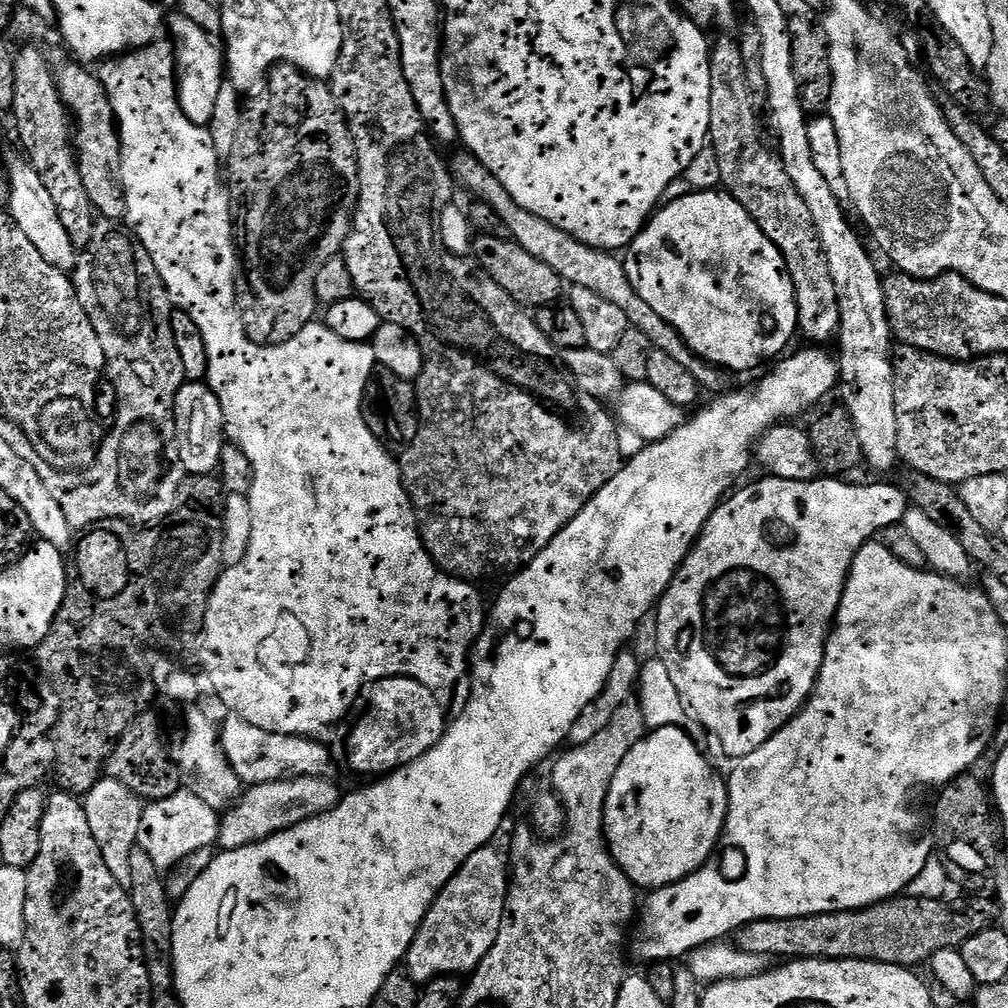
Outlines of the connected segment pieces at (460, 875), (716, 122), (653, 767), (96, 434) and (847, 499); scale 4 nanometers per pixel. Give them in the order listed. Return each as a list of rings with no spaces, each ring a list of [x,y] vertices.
[[[479,848],[446,882],[436,901],[424,916],[406,957],[406,974],[417,984],[425,984],[436,976],[471,974],[486,958],[490,946],[498,938],[504,917],[504,901],[508,898],[510,872],[506,860],[492,849]]]
[[[724,40],[721,44],[713,43],[710,48],[710,55],[708,57],[710,62],[710,126],[708,127],[708,138],[710,141],[710,152],[716,155],[716,168],[720,171],[720,180],[723,191],[732,196],[738,203],[745,208],[750,214],[750,218],[754,218],[754,222],[762,230],[762,234],[766,234],[766,238],[770,238],[770,242],[774,242],[774,246],[778,246],[778,250],[782,254],[782,258],[786,262],[786,270],[790,282],[794,286],[794,298],[796,299],[796,323],[798,325],[799,335],[805,336],[805,341],[811,342],[816,346],[827,345],[827,340],[835,341],[840,331],[840,311],[838,310],[838,302],[836,301],[836,287],[834,286],[834,278],[830,278],[830,266],[824,257],[824,251],[820,245],[818,234],[814,230],[814,218],[810,218],[810,210],[806,206],[806,202],[802,202],[802,194],[798,194],[798,190],[794,190],[794,182],[790,182],[790,174],[786,174],[786,166],[780,161],[779,155],[775,151],[772,152],[764,145],[764,140],[760,137],[760,124],[756,121],[758,116],[758,109],[752,105],[752,95],[748,89],[748,79],[746,78],[746,66],[742,58],[742,50],[739,43]]]
[[[657,728],[649,731],[644,739],[638,741],[622,758],[622,766],[618,766],[618,774],[610,782],[610,790],[606,798],[604,807],[604,838],[608,842],[608,851],[616,860],[616,865],[630,877],[632,883],[640,890],[655,890],[665,888],[668,884],[676,884],[679,880],[684,880],[690,874],[694,874],[704,863],[712,857],[716,851],[716,843],[724,835],[724,823],[728,813],[728,786],[723,775],[712,769],[712,764],[700,753],[697,741],[691,736],[687,736],[680,728]]]
[[[58,396],[50,400],[38,412],[32,424],[38,426],[34,432],[25,430],[26,438],[30,438],[34,450],[38,450],[39,455],[46,454],[44,461],[60,472],[75,472],[89,468],[96,461],[100,451],[100,441],[106,435],[101,421],[96,419],[96,407],[86,404],[82,396]]]
[[[769,475],[764,479],[768,480],[748,484],[744,489],[741,487],[721,500],[719,506],[713,510],[710,518],[704,523],[704,528],[696,539],[696,543],[692,545],[692,550],[684,559],[684,563],[676,569],[672,585],[664,591],[654,612],[656,648],[660,651],[657,652],[658,658],[666,666],[666,671],[670,674],[670,682],[674,684],[674,690],[678,690],[685,708],[701,729],[705,733],[709,732],[720,743],[721,750],[726,755],[732,756],[731,758],[754,754],[758,746],[766,743],[779,728],[783,728],[804,707],[804,701],[812,695],[812,687],[816,685],[816,676],[824,661],[824,643],[828,641],[828,633],[836,619],[836,611],[840,608],[844,583],[848,581],[848,571],[852,568],[858,550],[886,526],[901,523],[910,507],[904,489],[896,482],[894,484],[847,484],[847,479],[844,478],[817,478],[806,482],[794,482],[774,475]]]

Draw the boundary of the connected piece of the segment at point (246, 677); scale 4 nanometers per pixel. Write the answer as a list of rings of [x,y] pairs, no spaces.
[[[153,42],[144,48],[137,48],[131,52],[123,53],[115,58],[108,58],[99,65],[98,75],[102,86],[106,90],[106,94],[110,98],[110,106],[114,110],[116,115],[116,126],[120,129],[120,149],[122,150],[122,182],[124,183],[124,197],[126,198],[126,214],[124,215],[124,220],[126,221],[127,227],[130,229],[133,236],[135,236],[138,242],[142,242],[142,246],[146,246],[146,254],[150,254],[150,258],[154,262],[154,266],[158,270],[158,274],[162,278],[162,282],[166,286],[168,291],[168,299],[172,301],[173,305],[181,312],[188,312],[190,318],[194,318],[194,326],[198,326],[198,330],[202,330],[202,338],[206,342],[206,354],[208,355],[208,374],[206,377],[206,383],[208,387],[214,390],[214,394],[218,398],[218,402],[222,406],[222,418],[224,419],[224,434],[225,437],[231,443],[237,444],[237,446],[242,450],[242,454],[246,454],[246,458],[250,458],[250,466],[254,466],[254,482],[250,486],[248,491],[248,501],[250,502],[250,519],[252,519],[253,524],[250,526],[250,546],[246,550],[246,556],[242,558],[242,562],[238,562],[238,566],[233,568],[224,568],[220,573],[219,580],[216,581],[215,588],[212,589],[212,595],[206,600],[206,607],[212,612],[220,612],[220,608],[228,608],[228,600],[244,600],[244,596],[252,596],[252,600],[260,600],[260,608],[264,608],[264,620],[266,618],[272,618],[274,614],[278,614],[280,608],[286,608],[286,610],[292,610],[300,622],[302,622],[302,630],[308,630],[306,634],[306,642],[314,642],[314,646],[310,648],[308,652],[308,666],[300,668],[294,672],[294,676],[290,678],[284,678],[284,682],[270,682],[265,679],[260,679],[257,673],[250,668],[244,666],[236,666],[236,668],[228,668],[228,688],[226,688],[226,668],[218,668],[214,672],[214,682],[212,684],[218,684],[219,688],[222,688],[222,698],[228,696],[227,702],[223,705],[229,713],[232,713],[234,709],[240,708],[240,716],[246,722],[250,722],[250,726],[258,726],[262,730],[267,732],[273,732],[274,734],[290,734],[291,736],[311,736],[313,738],[319,737],[320,731],[323,728],[328,728],[331,724],[336,724],[344,715],[348,712],[348,707],[352,704],[352,699],[356,696],[356,691],[363,689],[365,686],[372,683],[373,680],[381,680],[383,676],[405,676],[406,678],[414,678],[418,682],[422,682],[422,686],[426,686],[432,692],[437,694],[443,694],[447,688],[452,688],[460,679],[465,679],[466,676],[466,665],[470,660],[470,645],[474,640],[474,632],[472,636],[472,623],[480,616],[480,592],[475,583],[458,580],[455,576],[450,576],[446,572],[441,572],[439,564],[435,564],[432,560],[432,555],[424,549],[424,543],[420,537],[420,526],[416,522],[416,514],[412,511],[412,503],[410,498],[406,494],[404,489],[404,479],[400,476],[400,465],[398,463],[397,457],[391,456],[389,449],[385,445],[380,443],[379,438],[375,436],[372,431],[366,426],[366,418],[364,417],[364,391],[368,385],[369,380],[372,378],[372,373],[377,367],[376,355],[372,349],[371,343],[359,344],[358,342],[350,342],[346,338],[338,338],[338,334],[334,334],[334,330],[330,330],[328,325],[323,322],[313,322],[304,327],[303,332],[299,336],[295,336],[290,342],[285,344],[255,344],[253,340],[246,334],[246,330],[242,326],[242,318],[240,317],[240,308],[236,305],[236,293],[234,291],[234,285],[238,280],[238,249],[234,243],[234,225],[232,222],[232,200],[228,197],[228,185],[226,183],[225,173],[222,171],[222,158],[214,150],[212,145],[212,133],[207,127],[202,125],[195,125],[194,122],[190,120],[183,113],[182,106],[179,105],[179,98],[177,96],[177,67],[176,67],[176,53],[174,51],[173,45],[171,43],[160,44],[161,42]]]

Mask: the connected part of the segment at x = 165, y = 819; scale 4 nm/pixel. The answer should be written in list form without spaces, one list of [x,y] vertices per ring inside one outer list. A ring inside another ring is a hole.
[[[182,788],[169,799],[149,803],[143,812],[137,845],[146,850],[161,870],[170,870],[196,850],[213,847],[219,839],[219,813],[202,803],[193,792]]]

